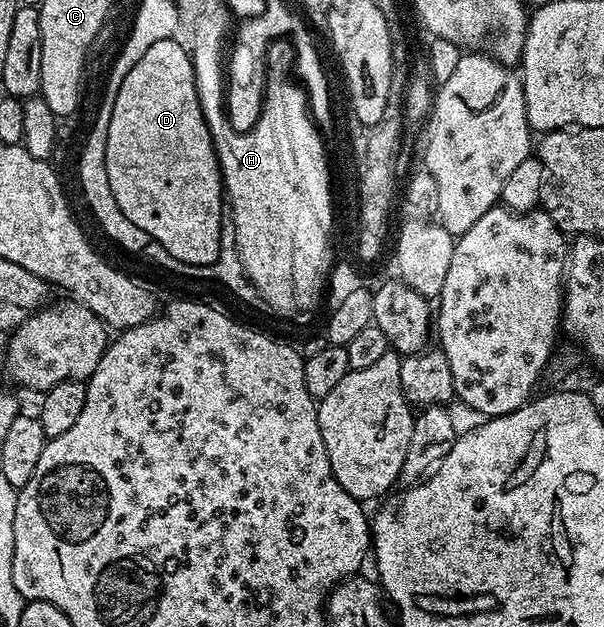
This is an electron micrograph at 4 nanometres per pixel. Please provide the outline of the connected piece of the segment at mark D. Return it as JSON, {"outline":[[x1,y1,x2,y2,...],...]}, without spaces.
{"outline":[[157,41,124,77,108,109,106,167,108,184,112,188,112,196,116,196,116,204,120,204,120,212,124,212,132,224,144,228,151,242,160,244,168,256,176,256,176,260,186,265,212,265,221,248,224,187,214,140,197,96,189,52,179,41]]}

